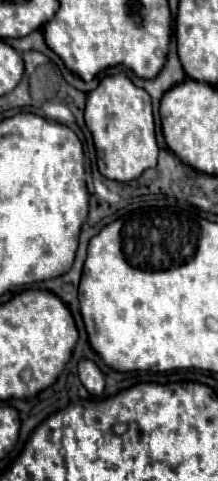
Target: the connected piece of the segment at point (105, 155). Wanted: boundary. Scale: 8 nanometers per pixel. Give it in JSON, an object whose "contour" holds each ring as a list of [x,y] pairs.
{"contour":[[[124,73],[104,77],[100,85],[92,93],[88,93],[84,119],[94,137],[98,169],[104,177],[126,183],[138,179],[146,169],[156,167],[158,145],[154,137],[150,95],[144,89],[136,87]]]}

